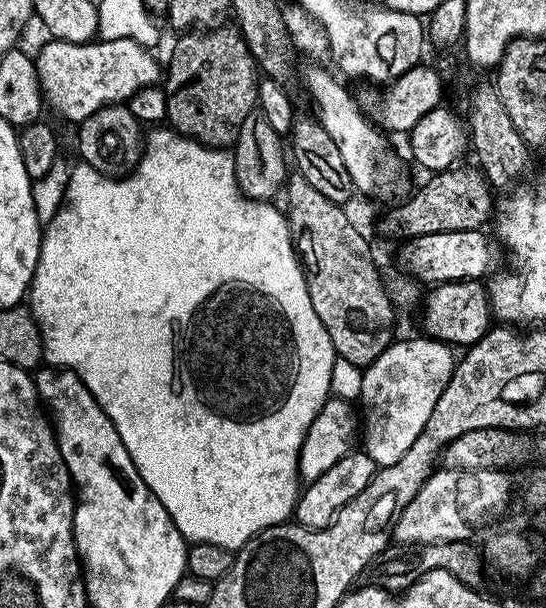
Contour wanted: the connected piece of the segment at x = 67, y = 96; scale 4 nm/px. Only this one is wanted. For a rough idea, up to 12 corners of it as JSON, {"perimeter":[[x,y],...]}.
{"perimeter":[[131,39],[36,54],[42,98],[74,125],[153,87],[158,63]]}

